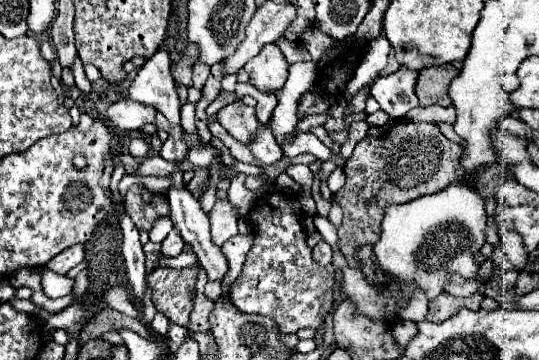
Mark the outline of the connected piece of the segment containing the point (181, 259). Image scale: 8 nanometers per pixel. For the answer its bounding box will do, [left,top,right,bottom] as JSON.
[158,251,198,267]

